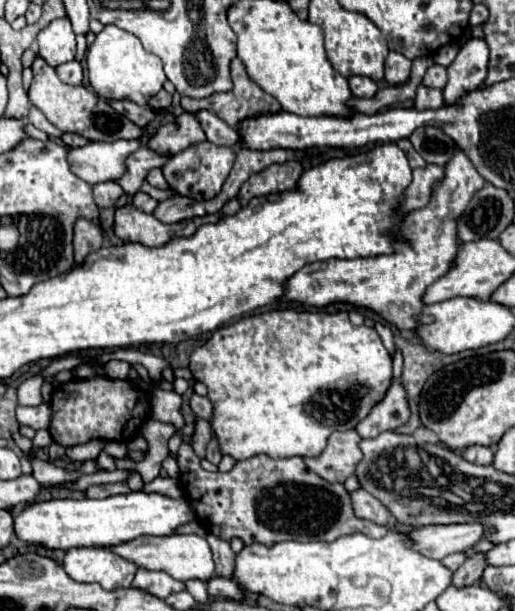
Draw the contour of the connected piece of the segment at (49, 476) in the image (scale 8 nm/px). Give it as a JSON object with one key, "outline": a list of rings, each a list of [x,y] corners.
{"outline":[[[37,457],[31,459],[31,465],[33,465],[33,477],[35,477],[43,487],[53,487],[53,485],[57,485],[57,483],[75,481],[77,477],[83,475],[83,473],[73,473],[73,471],[55,467],[55,465],[45,463],[45,461],[37,459]]]}

